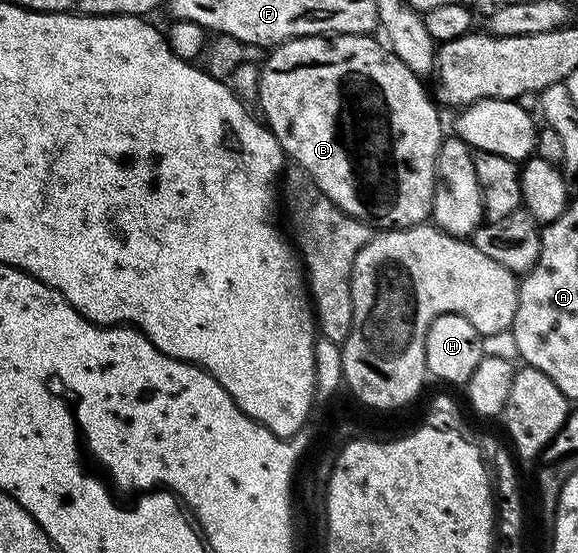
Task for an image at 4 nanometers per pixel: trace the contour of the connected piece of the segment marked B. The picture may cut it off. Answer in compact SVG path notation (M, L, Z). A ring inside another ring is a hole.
M334 34L315 38L292 38L268 51L269 59L259 70L259 107L265 113L264 121L272 130L281 149L296 165L302 166L312 176L315 184L334 202L343 213L353 218L370 220L374 218L385 228L419 226L428 223L433 217L433 197L437 183L437 157L443 141L441 118L437 115L439 106L425 91L425 82L415 72L399 60L399 56L384 41L376 42L376 37L367 34Z

